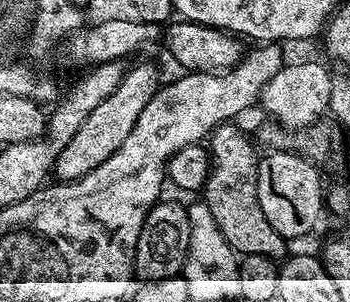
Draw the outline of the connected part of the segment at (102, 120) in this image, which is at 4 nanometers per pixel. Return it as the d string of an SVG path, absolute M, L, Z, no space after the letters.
M139 62L132 70L130 67L124 73L121 84L112 94L105 96L105 100L101 100L101 104L97 104L93 112L89 112L85 124L77 128L73 140L69 140L65 148L61 148L61 156L57 156L55 161L54 177L60 182L75 182L78 178L83 178L89 172L93 172L93 168L105 164L105 160L109 160L109 156L113 156L113 152L117 152L117 148L125 144L125 136L133 132L137 124L137 116L141 116L145 104L153 100L160 85L159 70L153 63Z

